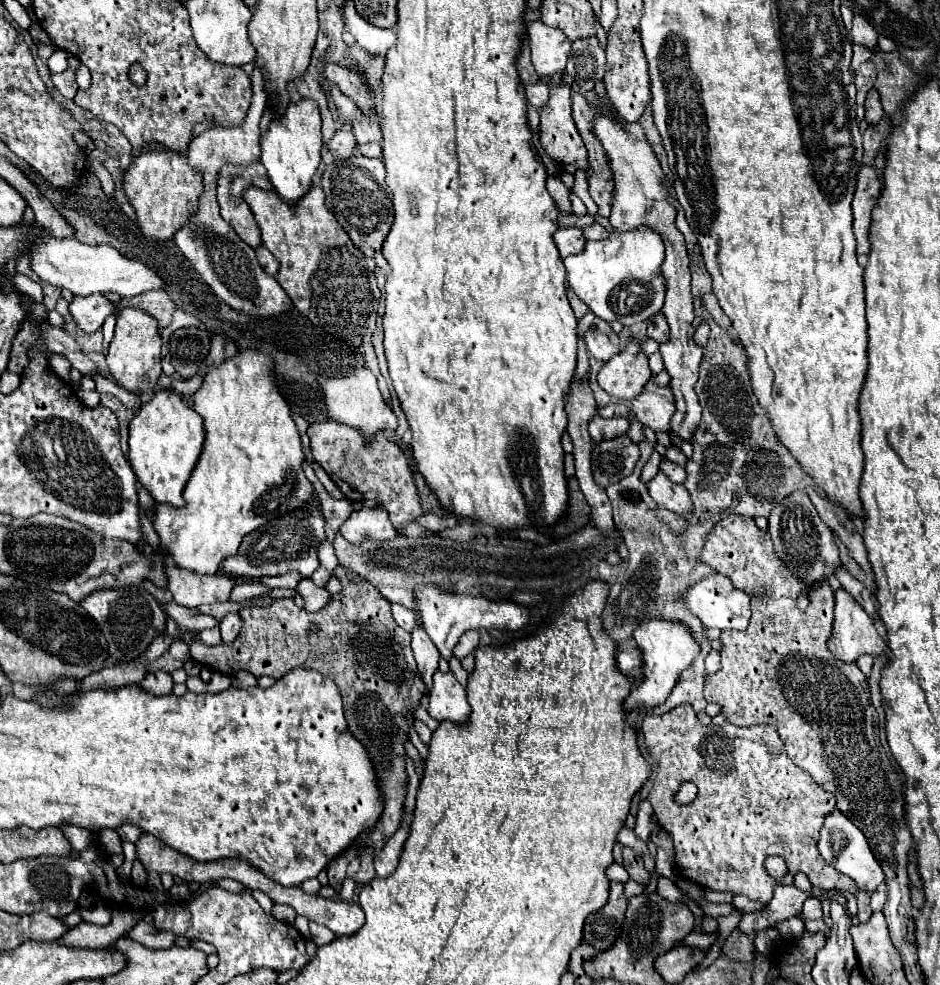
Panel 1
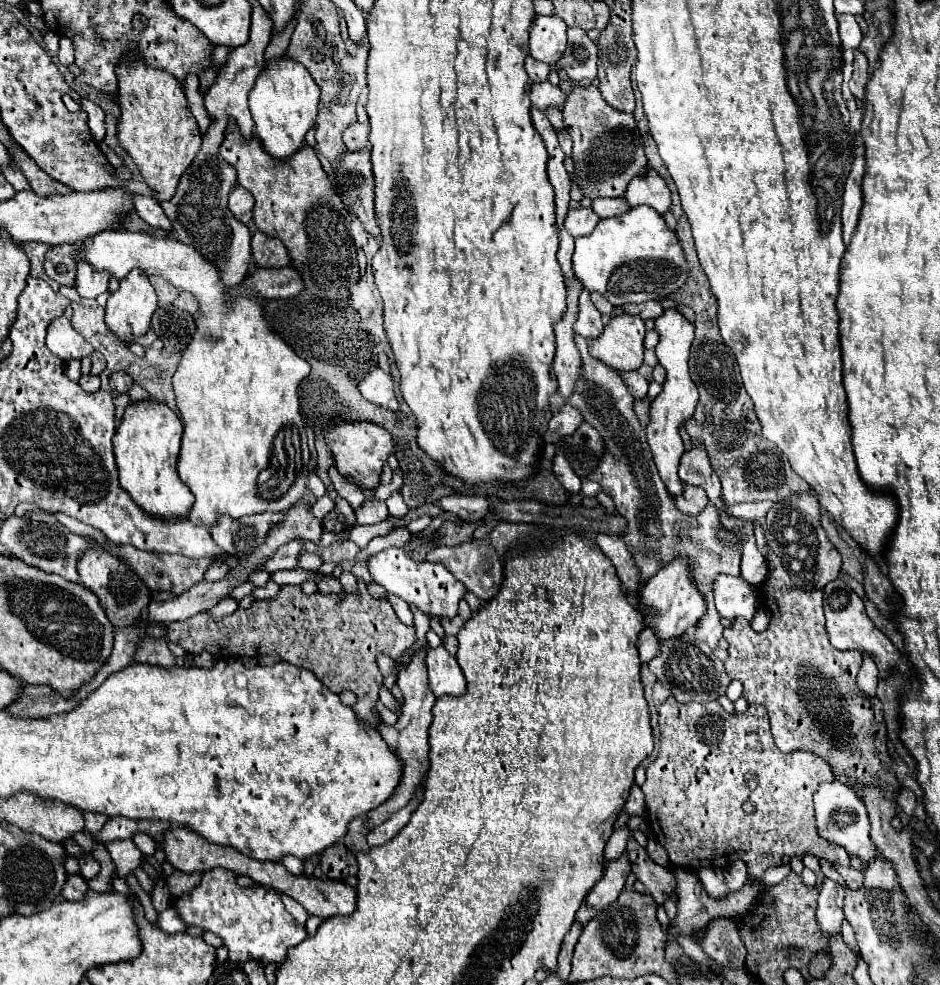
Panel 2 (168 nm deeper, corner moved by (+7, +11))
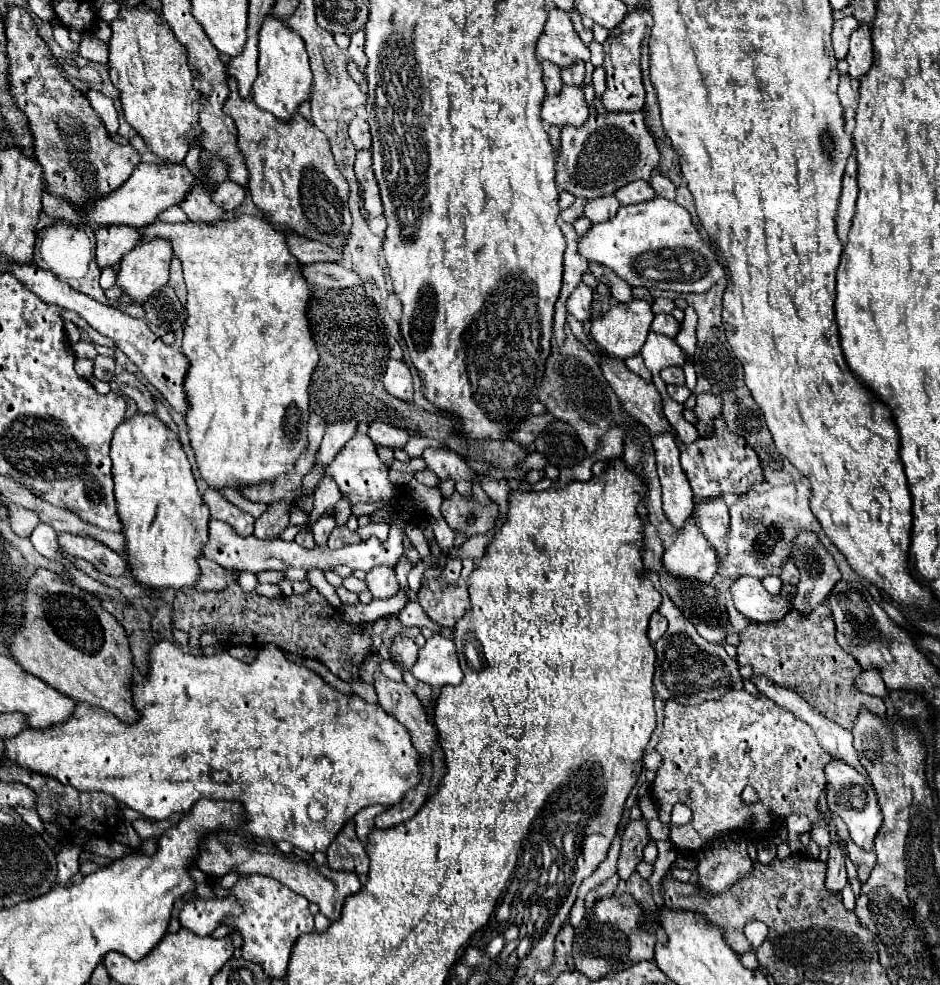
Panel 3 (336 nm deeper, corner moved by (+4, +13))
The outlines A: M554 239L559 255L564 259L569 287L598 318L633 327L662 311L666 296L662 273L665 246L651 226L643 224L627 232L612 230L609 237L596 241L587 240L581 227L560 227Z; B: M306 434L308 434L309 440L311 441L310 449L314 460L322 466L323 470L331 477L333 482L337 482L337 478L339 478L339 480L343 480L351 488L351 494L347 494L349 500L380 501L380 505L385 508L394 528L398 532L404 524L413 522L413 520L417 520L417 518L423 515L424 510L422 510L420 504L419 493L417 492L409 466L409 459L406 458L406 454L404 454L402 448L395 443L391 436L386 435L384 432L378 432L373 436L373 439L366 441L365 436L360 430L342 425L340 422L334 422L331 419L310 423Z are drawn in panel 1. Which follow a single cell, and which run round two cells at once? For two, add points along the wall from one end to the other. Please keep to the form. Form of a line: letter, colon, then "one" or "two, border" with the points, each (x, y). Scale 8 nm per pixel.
A: two, border (588, 240), (578, 253), (568, 255), (564, 259)
B: one

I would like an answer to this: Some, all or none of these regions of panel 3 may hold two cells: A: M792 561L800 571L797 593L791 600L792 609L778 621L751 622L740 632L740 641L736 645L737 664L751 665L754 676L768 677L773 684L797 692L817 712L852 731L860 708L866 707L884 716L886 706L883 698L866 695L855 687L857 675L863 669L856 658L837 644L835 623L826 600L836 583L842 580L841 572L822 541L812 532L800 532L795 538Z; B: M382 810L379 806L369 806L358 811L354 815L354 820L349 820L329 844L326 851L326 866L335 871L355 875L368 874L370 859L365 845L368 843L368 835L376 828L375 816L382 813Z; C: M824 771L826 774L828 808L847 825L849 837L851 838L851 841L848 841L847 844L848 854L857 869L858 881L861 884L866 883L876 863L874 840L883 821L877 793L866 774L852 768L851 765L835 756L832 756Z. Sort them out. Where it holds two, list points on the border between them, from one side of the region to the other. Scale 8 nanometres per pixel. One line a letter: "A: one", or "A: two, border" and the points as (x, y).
A: two, border (825, 604), (819, 604), (807, 615), (801, 615), (792, 608)
B: two, border (354, 820), (355, 834), (365, 844)
C: two, border (851, 840), (864, 850), (873, 850)

